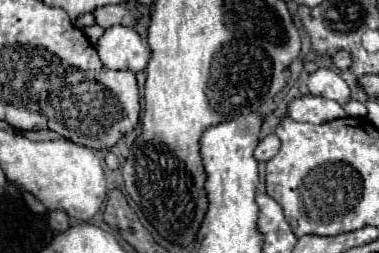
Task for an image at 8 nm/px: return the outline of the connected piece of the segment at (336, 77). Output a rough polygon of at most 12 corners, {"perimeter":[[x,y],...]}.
{"perimeter":[[321,67],[307,79],[311,95],[341,105],[351,99],[347,81]]}

